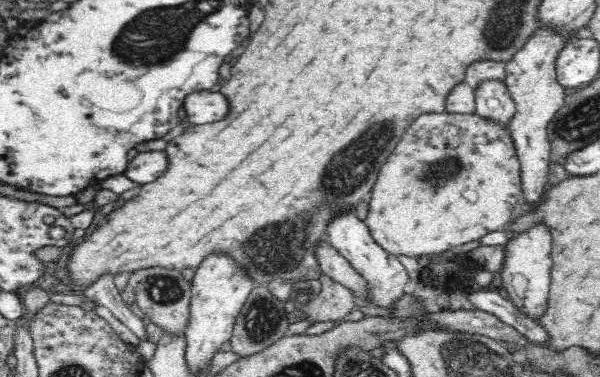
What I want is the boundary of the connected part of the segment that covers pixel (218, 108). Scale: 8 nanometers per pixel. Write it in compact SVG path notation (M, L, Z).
M217 88L214 92L212 90L199 90L188 93L182 105L187 119L194 125L206 125L218 122L218 120L224 120L230 114L230 102Z

